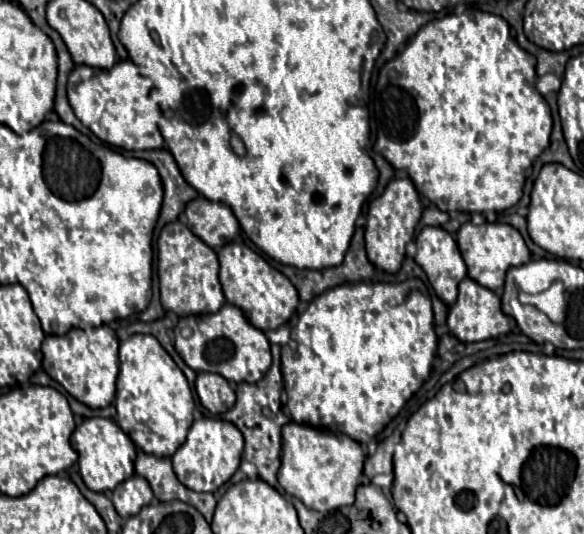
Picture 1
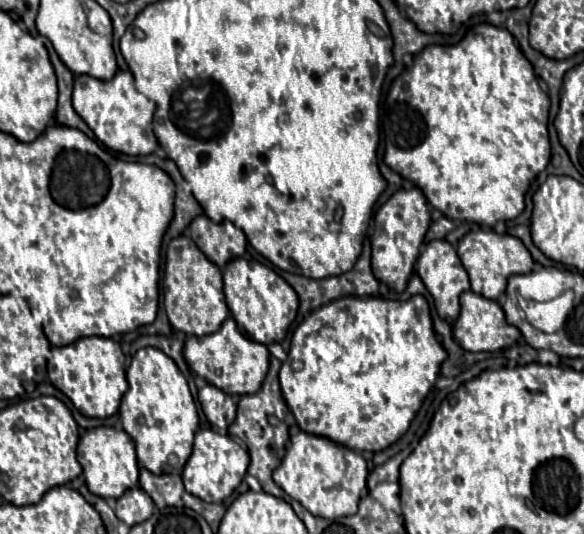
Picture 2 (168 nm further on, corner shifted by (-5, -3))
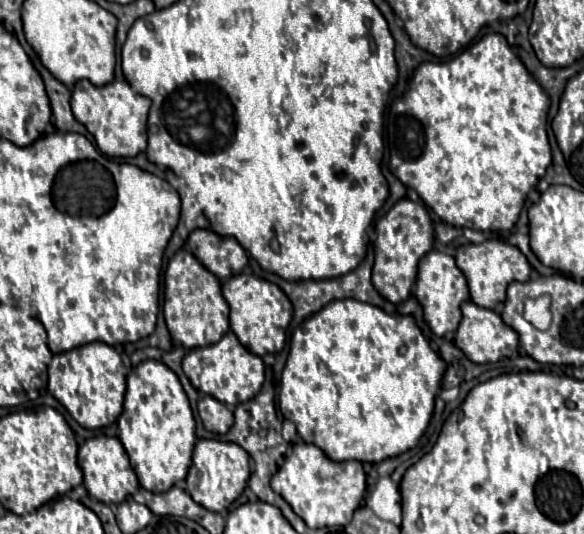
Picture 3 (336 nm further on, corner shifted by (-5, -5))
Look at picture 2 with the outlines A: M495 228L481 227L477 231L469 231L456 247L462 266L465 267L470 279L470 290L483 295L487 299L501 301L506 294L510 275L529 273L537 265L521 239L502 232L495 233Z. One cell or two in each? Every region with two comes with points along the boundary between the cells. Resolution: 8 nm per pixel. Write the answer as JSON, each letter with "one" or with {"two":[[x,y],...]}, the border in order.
{"A":"one"}

